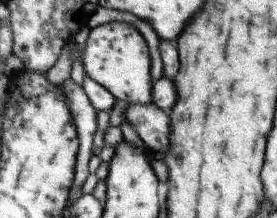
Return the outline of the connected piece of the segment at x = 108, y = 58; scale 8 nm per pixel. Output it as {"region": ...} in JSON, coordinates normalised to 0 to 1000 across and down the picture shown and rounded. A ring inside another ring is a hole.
{"region":[[[404,101],[325,128],[296,243],[300,330],[433,463],[477,482],[542,482],[549,362],[542,353],[538,216],[498,138],[462,106]]]}

